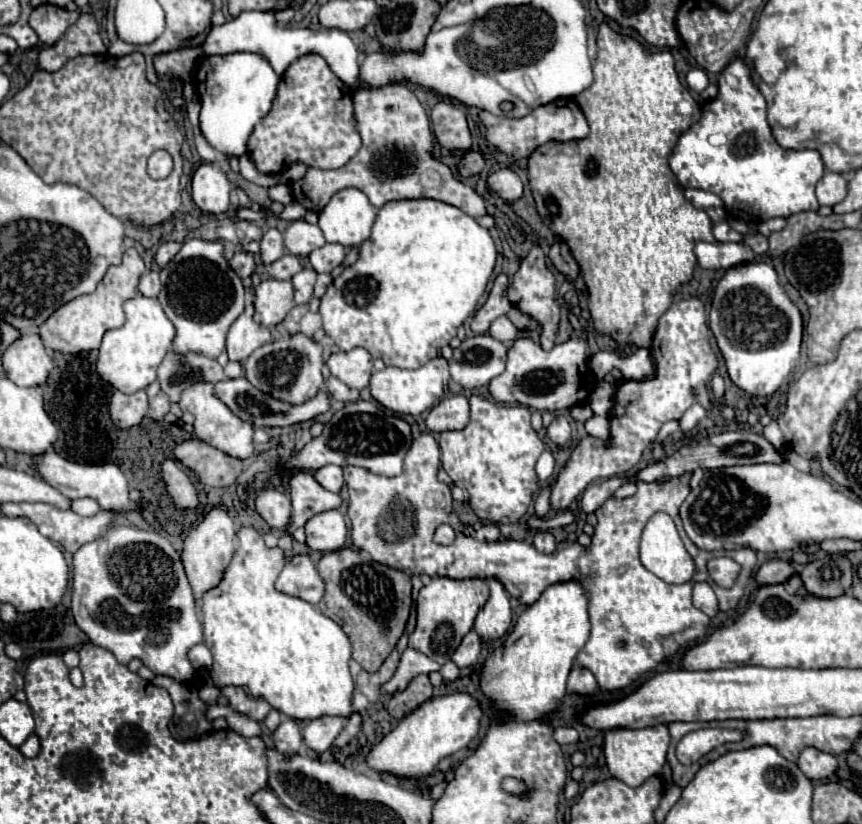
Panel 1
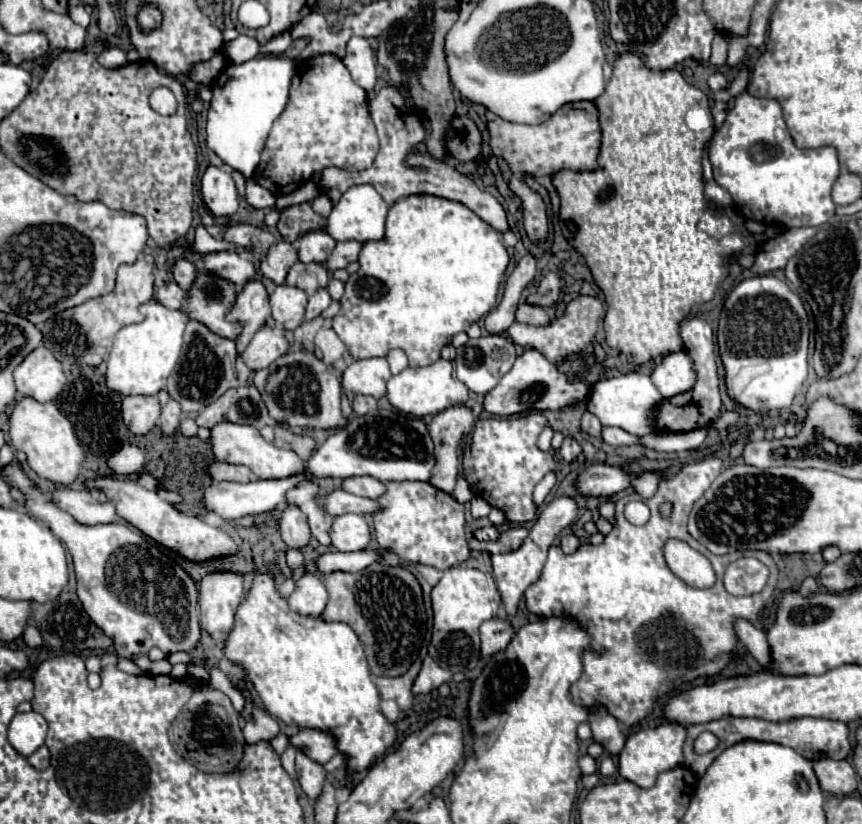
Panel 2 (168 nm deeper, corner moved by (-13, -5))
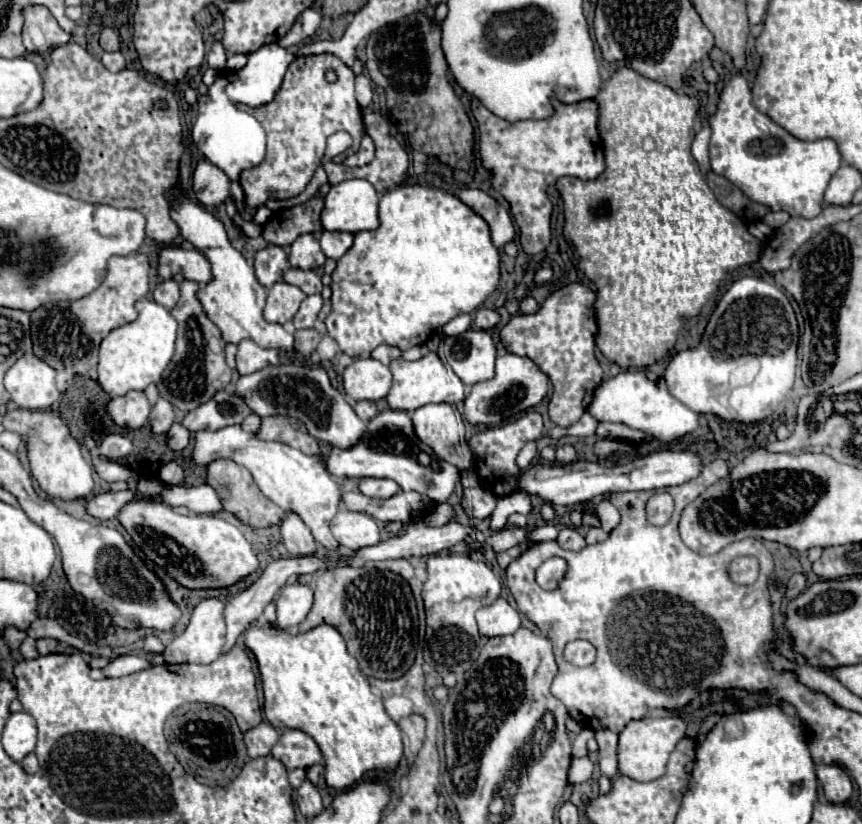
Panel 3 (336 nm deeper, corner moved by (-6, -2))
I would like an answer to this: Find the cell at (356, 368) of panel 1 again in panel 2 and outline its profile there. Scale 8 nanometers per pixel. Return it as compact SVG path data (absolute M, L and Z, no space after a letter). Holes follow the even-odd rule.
M385 358L355 360L343 372L343 388L347 394L365 394L373 398L385 396L385 384L391 378Z

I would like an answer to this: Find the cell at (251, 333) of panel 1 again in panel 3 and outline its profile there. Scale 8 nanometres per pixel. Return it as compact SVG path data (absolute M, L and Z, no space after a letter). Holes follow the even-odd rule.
M246 339L238 345L236 365L238 365L240 375L248 375L248 373L264 369L264 365L278 365L278 351L262 349L254 341Z

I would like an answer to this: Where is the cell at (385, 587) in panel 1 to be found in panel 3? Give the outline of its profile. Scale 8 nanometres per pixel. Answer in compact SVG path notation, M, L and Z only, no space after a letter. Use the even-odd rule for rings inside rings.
M336 567L320 573L316 577L314 605L308 617L298 625L298 631L304 633L322 623L332 625L340 631L340 635L348 645L348 653L356 657L362 673L368 677L400 679L414 663L416 645L418 645L418 611L416 611L416 601L412 597L408 583L396 573L378 571L370 567Z

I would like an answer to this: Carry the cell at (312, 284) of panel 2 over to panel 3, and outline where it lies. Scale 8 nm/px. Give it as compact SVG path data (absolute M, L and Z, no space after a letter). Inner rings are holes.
M290 269L284 273L284 281L290 285L300 287L306 295L314 295L322 291L322 281L316 271L302 271L302 269Z

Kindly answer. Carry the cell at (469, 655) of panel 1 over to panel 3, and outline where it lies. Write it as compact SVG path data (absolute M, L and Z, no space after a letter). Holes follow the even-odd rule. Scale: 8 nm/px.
M502 597L476 613L480 633L486 637L510 635L520 627L520 613Z

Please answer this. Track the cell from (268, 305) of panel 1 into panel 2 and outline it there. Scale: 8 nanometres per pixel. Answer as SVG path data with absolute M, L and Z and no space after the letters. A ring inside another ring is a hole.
M279 284L269 296L271 314L275 320L275 328L279 330L295 330L305 318L307 294L301 288Z

